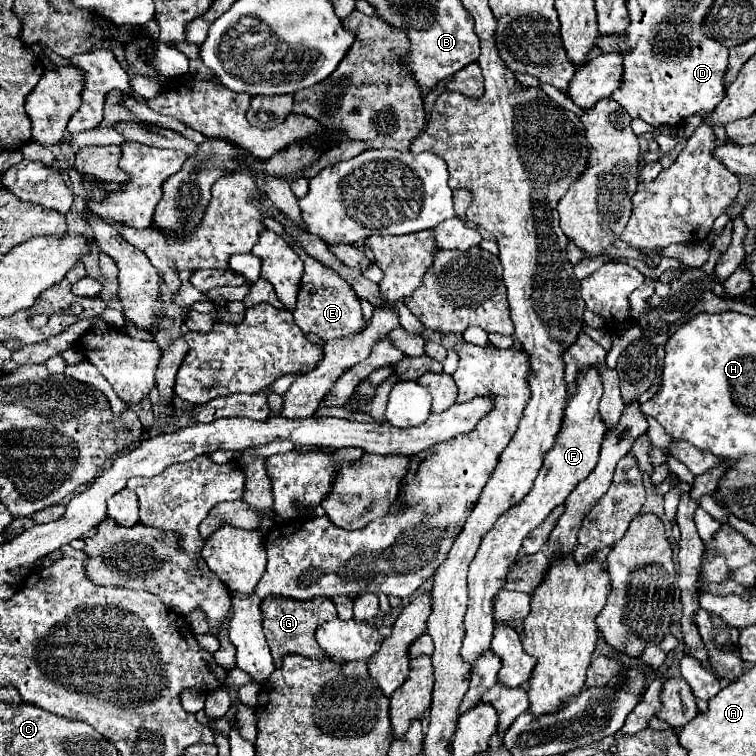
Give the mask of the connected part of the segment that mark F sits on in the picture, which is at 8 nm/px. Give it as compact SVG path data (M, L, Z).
M587 369L577 377L577 393L567 403L567 413L563 421L563 429L557 433L555 445L551 451L545 453L543 467L529 491L529 495L511 511L507 511L503 517L497 519L493 529L483 537L483 543L469 565L469 577L467 577L467 589L469 589L469 605L465 613L465 637L461 647L461 657L471 667L475 661L489 651L491 647L491 635L493 635L493 601L495 595L505 589L507 573L515 567L517 555L521 551L521 541L527 537L531 529L535 529L557 505L563 505L567 495L577 487L579 481L583 481L599 459L599 447L605 437L605 425L599 419L597 403L601 399L603 387L601 379L597 375L597 369Z

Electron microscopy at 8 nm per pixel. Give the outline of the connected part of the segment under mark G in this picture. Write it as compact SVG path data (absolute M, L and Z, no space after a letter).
M267 597L261 605L263 609L263 633L269 643L275 667L281 665L285 653L299 653L309 659L325 659L325 653L315 641L315 629L337 617L335 603L327 597L315 597L309 601L295 601L287 597Z

